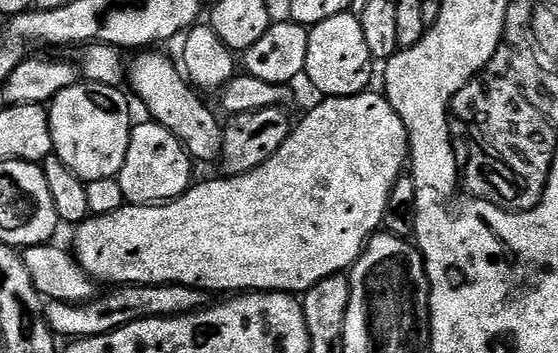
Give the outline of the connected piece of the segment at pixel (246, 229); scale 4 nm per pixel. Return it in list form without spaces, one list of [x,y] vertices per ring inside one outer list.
[[[367,90],[355,96],[327,96],[319,99],[319,104],[290,129],[288,138],[268,162],[256,166],[248,174],[239,176],[223,175],[222,180],[206,180],[203,184],[191,183],[190,189],[175,200],[161,204],[126,204],[120,210],[103,216],[90,216],[84,223],[77,225],[78,241],[72,247],[73,255],[78,258],[78,265],[85,270],[95,282],[102,280],[106,286],[133,286],[135,284],[183,284],[201,288],[207,294],[241,294],[244,292],[288,292],[304,294],[316,282],[329,276],[345,273],[358,261],[366,243],[383,227],[382,219],[388,206],[394,184],[404,174],[410,154],[410,139],[404,122],[396,110],[386,101],[381,91]]]

